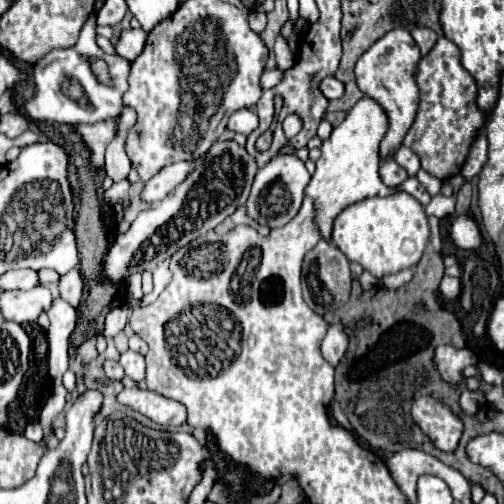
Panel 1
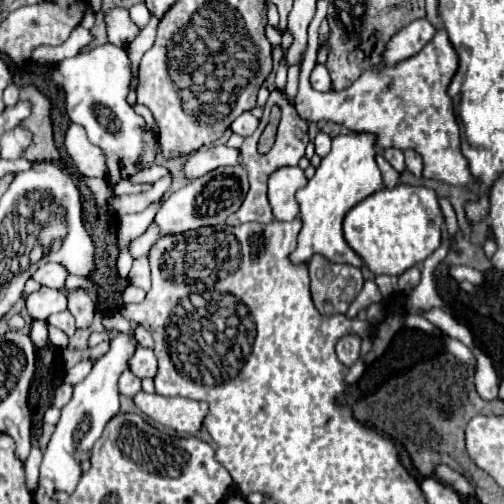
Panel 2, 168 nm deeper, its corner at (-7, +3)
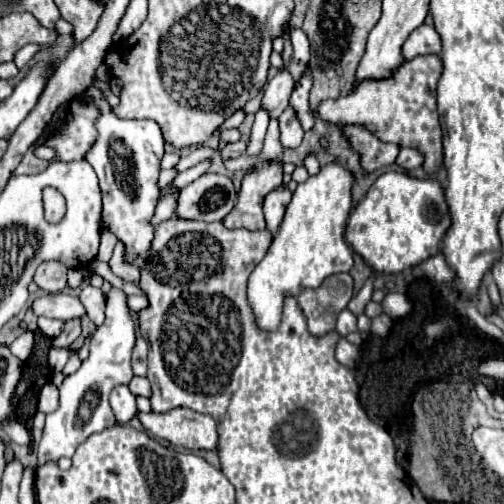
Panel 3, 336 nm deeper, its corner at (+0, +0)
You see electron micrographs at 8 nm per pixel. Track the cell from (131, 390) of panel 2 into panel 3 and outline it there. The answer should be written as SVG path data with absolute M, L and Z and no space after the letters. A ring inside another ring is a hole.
M117 386L111 392L109 404L113 408L113 414L119 424L127 424L137 416L137 406L135 406L135 396L129 392L127 386Z

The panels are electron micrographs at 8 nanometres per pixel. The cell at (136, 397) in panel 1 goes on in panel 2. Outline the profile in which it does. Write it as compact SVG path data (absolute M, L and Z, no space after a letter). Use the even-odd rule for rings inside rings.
M136 393L136 407L150 419L170 427L178 433L196 433L202 427L202 419L208 413L208 405L186 397L162 397L158 393Z

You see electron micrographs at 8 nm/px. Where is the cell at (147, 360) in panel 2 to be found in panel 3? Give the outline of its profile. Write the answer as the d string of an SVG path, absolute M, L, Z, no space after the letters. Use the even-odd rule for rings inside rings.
M135 376L129 384L129 390L135 394L135 396L145 396L145 398L151 398L151 386L149 386L149 380L147 378L141 378L141 376Z

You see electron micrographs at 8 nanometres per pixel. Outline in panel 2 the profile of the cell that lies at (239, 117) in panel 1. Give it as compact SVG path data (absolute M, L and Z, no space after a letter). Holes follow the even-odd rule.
M244 111L232 125L230 125L230 129L234 131L234 133L238 133L238 135L242 135L242 137L248 137L248 135L252 135L256 129L258 129L258 119L250 113L250 111Z

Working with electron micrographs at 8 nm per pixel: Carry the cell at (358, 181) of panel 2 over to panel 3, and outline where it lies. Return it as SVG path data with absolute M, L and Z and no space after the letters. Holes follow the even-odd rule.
M331 162L293 192L293 200L287 206L279 232L275 234L265 258L249 276L247 302L259 330L277 330L285 296L299 296L305 288L319 288L325 278L351 270L353 256L344 234L351 210L351 188L353 174Z

